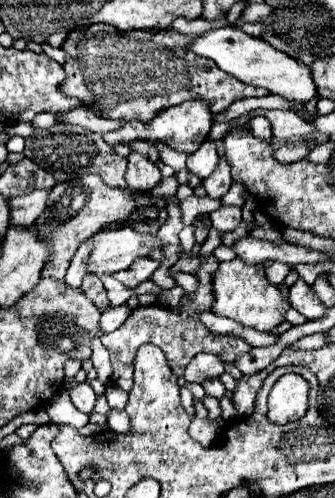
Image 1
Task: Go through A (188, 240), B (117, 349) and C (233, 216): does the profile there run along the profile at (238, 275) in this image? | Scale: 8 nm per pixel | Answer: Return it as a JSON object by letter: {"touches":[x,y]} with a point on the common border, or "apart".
{"A":"apart","B":{"touches":[210,286]},"C":"apart"}

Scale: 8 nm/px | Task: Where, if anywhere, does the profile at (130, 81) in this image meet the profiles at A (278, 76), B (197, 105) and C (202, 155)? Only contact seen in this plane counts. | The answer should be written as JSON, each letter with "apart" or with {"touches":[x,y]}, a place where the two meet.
{"A":{"touches":[225,71]},"B":{"touches":[176,105]},"C":"apart"}

